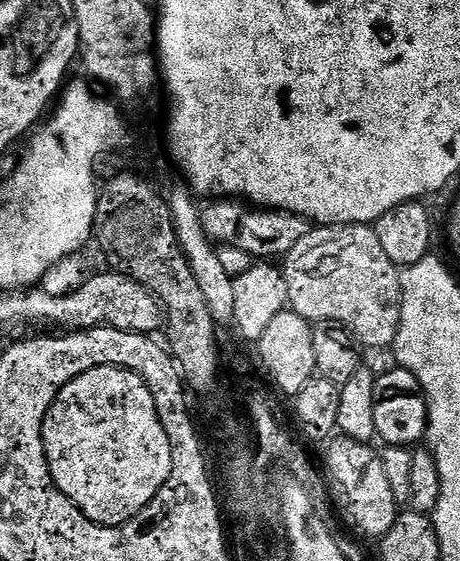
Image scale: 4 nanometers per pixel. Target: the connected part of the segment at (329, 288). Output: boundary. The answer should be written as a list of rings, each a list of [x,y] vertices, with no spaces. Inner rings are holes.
[[[367,224],[313,227],[312,233],[302,238],[302,242],[283,257],[282,271],[288,283],[288,303],[291,311],[309,322],[331,320],[332,323],[347,328],[365,349],[391,349],[395,345],[400,329],[402,272],[382,248],[375,227]]]

